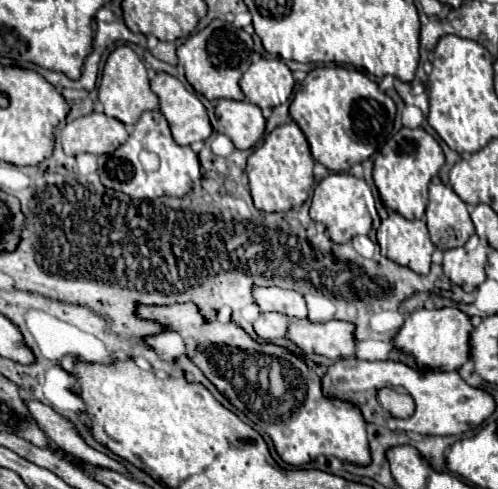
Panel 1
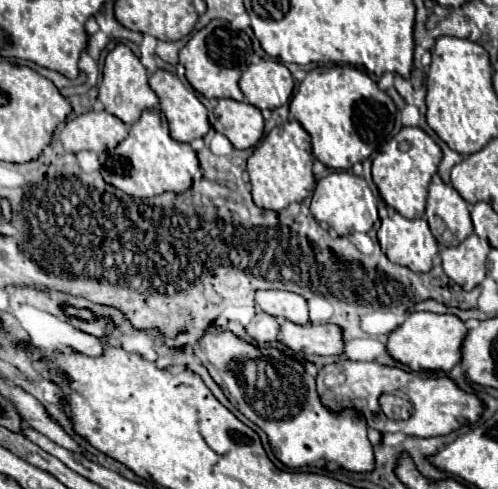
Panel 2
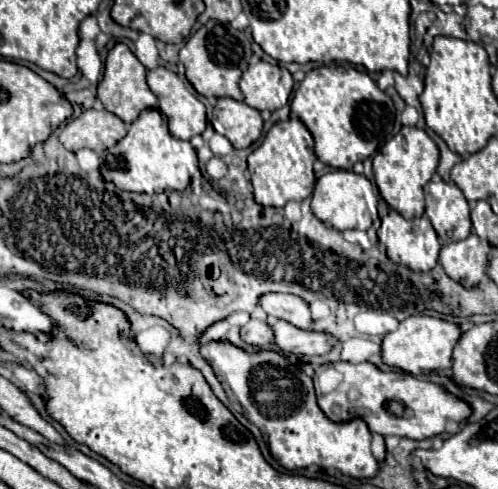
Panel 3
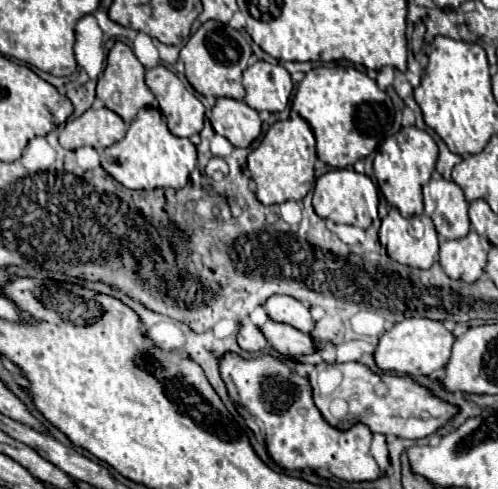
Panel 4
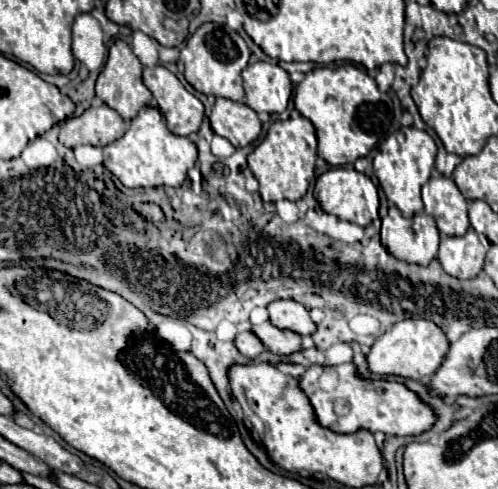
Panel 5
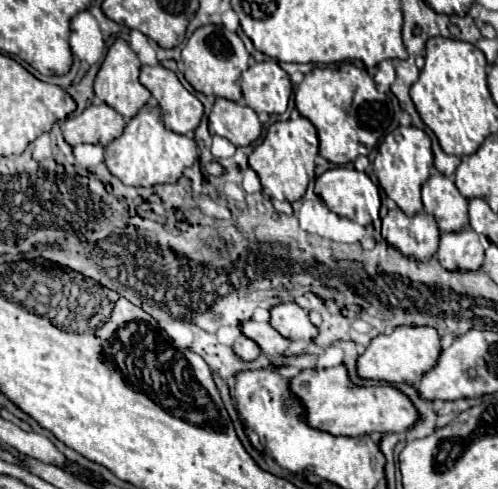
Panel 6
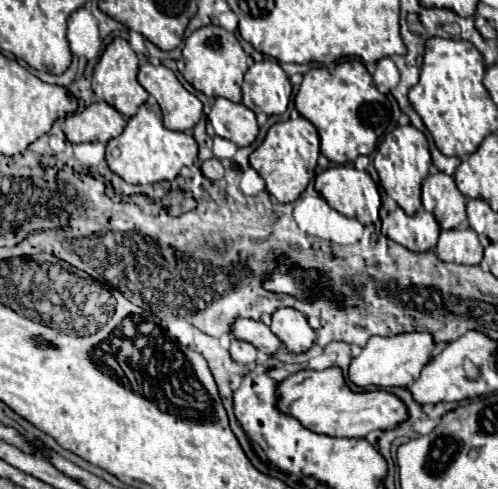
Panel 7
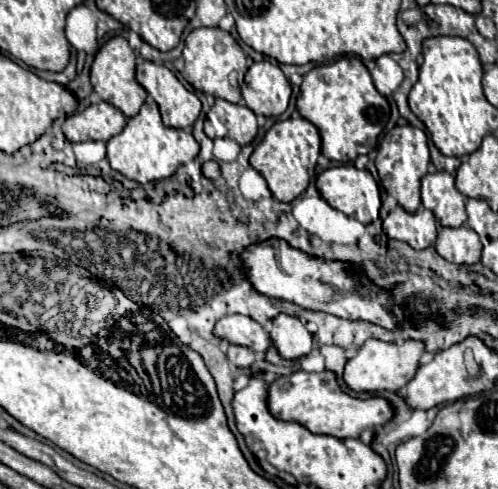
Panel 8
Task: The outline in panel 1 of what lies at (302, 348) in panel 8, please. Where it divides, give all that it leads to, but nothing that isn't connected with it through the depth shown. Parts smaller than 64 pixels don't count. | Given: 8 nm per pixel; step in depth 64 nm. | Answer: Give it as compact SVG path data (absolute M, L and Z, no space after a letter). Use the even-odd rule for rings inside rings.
M254 286L252 290L254 302L264 312L282 312L290 318L306 318L306 302L304 296L296 290L286 290L278 286Z

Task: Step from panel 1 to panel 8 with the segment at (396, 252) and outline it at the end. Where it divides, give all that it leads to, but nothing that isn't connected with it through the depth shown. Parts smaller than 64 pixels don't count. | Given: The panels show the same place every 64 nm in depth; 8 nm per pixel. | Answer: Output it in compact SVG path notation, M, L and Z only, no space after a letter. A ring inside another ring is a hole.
M396 206L382 221L382 230L388 238L406 242L416 250L424 250L436 242L436 218L430 210L420 208L410 214Z

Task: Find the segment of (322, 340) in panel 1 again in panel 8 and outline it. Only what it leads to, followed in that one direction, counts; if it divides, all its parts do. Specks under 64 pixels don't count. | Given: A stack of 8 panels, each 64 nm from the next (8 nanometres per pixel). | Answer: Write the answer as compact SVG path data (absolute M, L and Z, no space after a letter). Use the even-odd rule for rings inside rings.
M232 314L232 316L222 318L216 324L214 334L218 338L228 338L232 344L248 346L258 354L264 354L272 346L270 336L266 334L264 326L260 326L258 322L254 322L248 316L240 316L240 314Z

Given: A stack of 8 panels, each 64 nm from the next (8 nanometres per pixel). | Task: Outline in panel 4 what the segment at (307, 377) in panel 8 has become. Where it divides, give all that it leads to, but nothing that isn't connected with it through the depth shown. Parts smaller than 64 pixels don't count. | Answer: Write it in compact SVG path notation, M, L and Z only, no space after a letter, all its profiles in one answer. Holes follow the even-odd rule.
M346 362L336 364L336 368L344 374L342 384L332 394L318 394L318 388L314 390L314 402L328 424L340 430L348 430L352 424L362 422L372 432L378 434L394 434L400 438L426 438L440 430L446 422L450 422L458 414L458 406L440 400L430 388L414 382L410 376L394 376L394 374L376 374L368 366L360 362ZM344 400L346 412L342 416L334 416L332 402Z

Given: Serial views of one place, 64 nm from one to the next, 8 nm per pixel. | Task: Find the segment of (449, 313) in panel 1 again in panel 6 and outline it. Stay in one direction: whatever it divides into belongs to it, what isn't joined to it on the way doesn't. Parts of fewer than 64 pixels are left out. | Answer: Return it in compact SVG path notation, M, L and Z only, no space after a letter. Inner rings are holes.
M396 326L390 334L376 336L366 352L358 358L358 374L368 380L382 380L390 384L418 384L422 376L432 370L442 352L440 336L432 326Z

